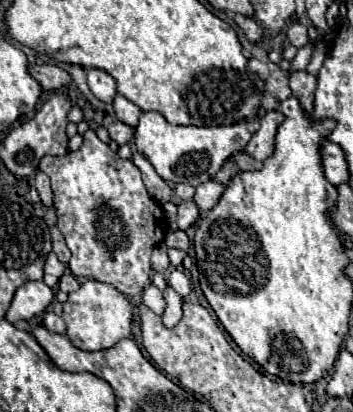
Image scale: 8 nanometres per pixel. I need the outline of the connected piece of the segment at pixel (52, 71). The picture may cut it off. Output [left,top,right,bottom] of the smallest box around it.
[29,63,71,91]

